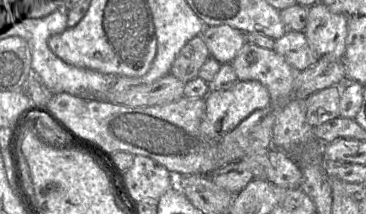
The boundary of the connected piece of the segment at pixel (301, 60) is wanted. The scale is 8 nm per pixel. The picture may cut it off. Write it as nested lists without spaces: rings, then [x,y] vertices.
[[[288,31],[284,36],[275,40],[273,50],[296,71],[305,70],[319,60],[304,32]]]

